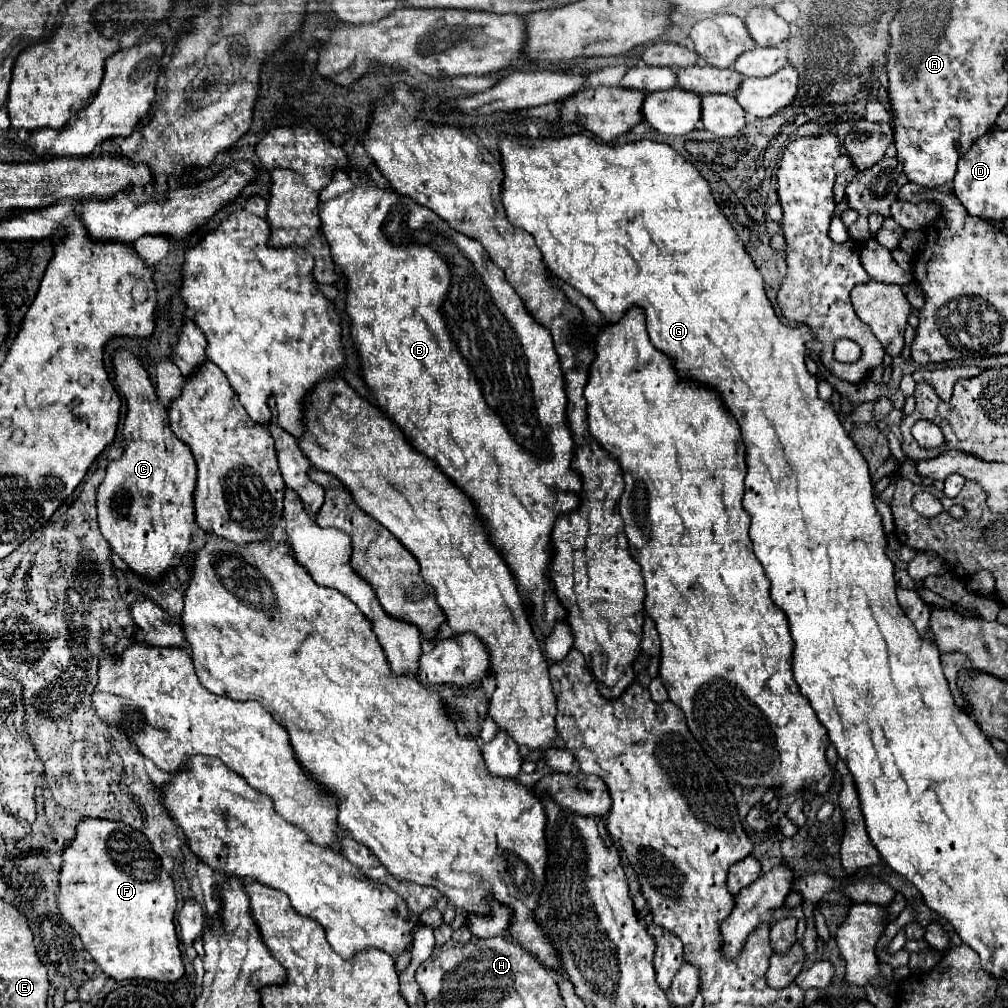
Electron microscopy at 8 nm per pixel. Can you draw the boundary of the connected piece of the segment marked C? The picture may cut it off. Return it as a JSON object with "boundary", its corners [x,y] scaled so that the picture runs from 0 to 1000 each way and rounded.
{"boundary":[[[116,346],[112,352],[112,368],[114,368],[116,386],[126,396],[126,414],[122,424],[126,441],[122,445],[120,455],[108,457],[104,475],[98,481],[96,487],[98,525],[106,535],[106,539],[118,549],[118,553],[126,559],[126,563],[132,568],[144,570],[148,574],[158,574],[162,566],[180,559],[180,553],[188,547],[188,539],[191,535],[191,519],[193,519],[191,487],[193,487],[193,473],[195,473],[193,455],[189,447],[186,447],[186,441],[174,436],[174,430],[170,428],[166,416],[166,404],[156,394],[154,382],[150,380],[148,370],[140,362],[138,354],[134,354],[130,348]]]}

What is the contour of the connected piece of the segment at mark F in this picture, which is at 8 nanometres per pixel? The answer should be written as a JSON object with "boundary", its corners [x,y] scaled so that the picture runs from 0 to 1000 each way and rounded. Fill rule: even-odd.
{"boundary":[[[92,813],[78,814],[74,832],[63,844],[63,860],[59,872],[59,906],[64,916],[80,930],[84,941],[90,945],[94,957],[110,971],[152,971],[162,975],[176,973],[184,961],[174,924],[174,882],[170,870],[162,864],[160,852],[150,842],[142,826],[122,814]]]}

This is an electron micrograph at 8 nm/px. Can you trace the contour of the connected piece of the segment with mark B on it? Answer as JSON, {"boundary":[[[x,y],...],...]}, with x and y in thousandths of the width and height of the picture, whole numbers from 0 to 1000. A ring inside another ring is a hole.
{"boundary":[[[332,168],[328,182],[318,188],[316,215],[318,215],[318,229],[328,245],[328,255],[344,277],[346,289],[342,295],[342,311],[346,313],[346,318],[348,318],[348,338],[356,352],[358,372],[368,392],[372,394],[378,408],[396,426],[400,426],[406,441],[412,447],[418,447],[418,451],[422,451],[430,459],[434,459],[436,467],[439,467],[439,471],[443,471],[447,479],[451,479],[455,485],[459,485],[461,491],[465,491],[475,517],[483,525],[485,537],[493,543],[493,547],[505,561],[513,576],[513,582],[523,590],[523,598],[527,602],[527,612],[531,620],[535,622],[539,632],[543,632],[549,626],[551,618],[563,614],[563,604],[559,602],[559,598],[555,598],[555,592],[549,586],[543,590],[543,584],[547,582],[545,564],[551,551],[551,545],[547,539],[547,527],[555,511],[570,507],[572,499],[576,497],[576,475],[574,475],[574,469],[566,465],[570,439],[561,416],[561,408],[563,408],[561,376],[559,376],[559,370],[555,370],[555,352],[549,346],[547,330],[543,330],[543,326],[527,314],[521,301],[515,297],[511,287],[507,287],[507,283],[503,281],[499,267],[487,261],[487,255],[483,253],[483,249],[479,247],[475,239],[451,229],[439,217],[436,217],[436,213],[412,201],[410,197],[396,195],[396,191],[392,191],[390,188],[378,188],[370,178],[358,178],[358,176],[350,178],[344,168]],[[451,263],[453,263],[453,281],[447,281]]]}

